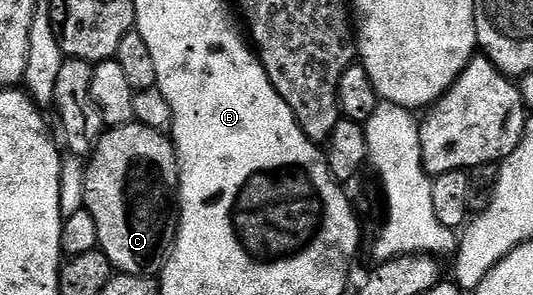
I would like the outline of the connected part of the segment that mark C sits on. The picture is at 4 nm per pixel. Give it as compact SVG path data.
M128 122L118 126L111 126L99 137L93 151L90 153L89 161L91 165L87 168L87 181L83 188L87 191L86 211L93 214L93 222L97 222L97 238L99 239L99 248L109 258L112 269L118 270L125 276L142 276L144 278L154 277L162 273L163 265L170 256L172 247L175 243L175 234L179 231L179 206L177 197L179 195L179 157L175 154L175 145L164 133L153 130L149 126L138 122Z

